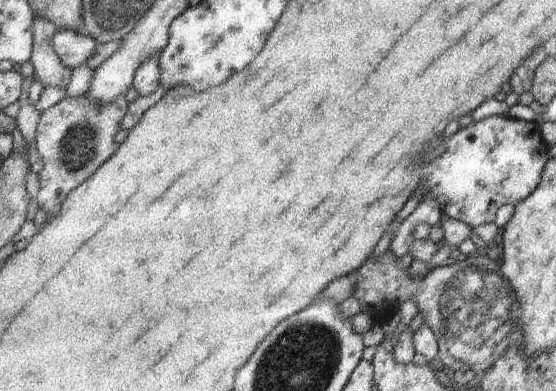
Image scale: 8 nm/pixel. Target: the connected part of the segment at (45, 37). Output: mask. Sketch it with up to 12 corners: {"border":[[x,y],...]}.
{"border":[[37,16],[32,64],[45,87],[66,88],[73,70],[52,40],[58,27]]}

